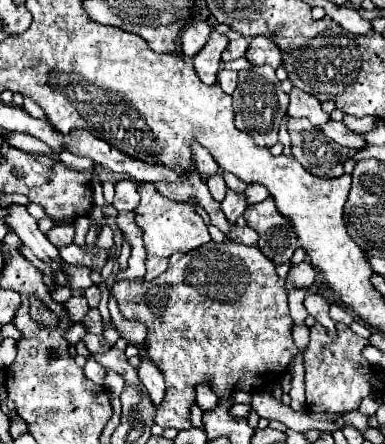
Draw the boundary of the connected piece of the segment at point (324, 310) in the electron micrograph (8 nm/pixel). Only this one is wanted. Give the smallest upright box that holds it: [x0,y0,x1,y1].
[304,294,336,332]

